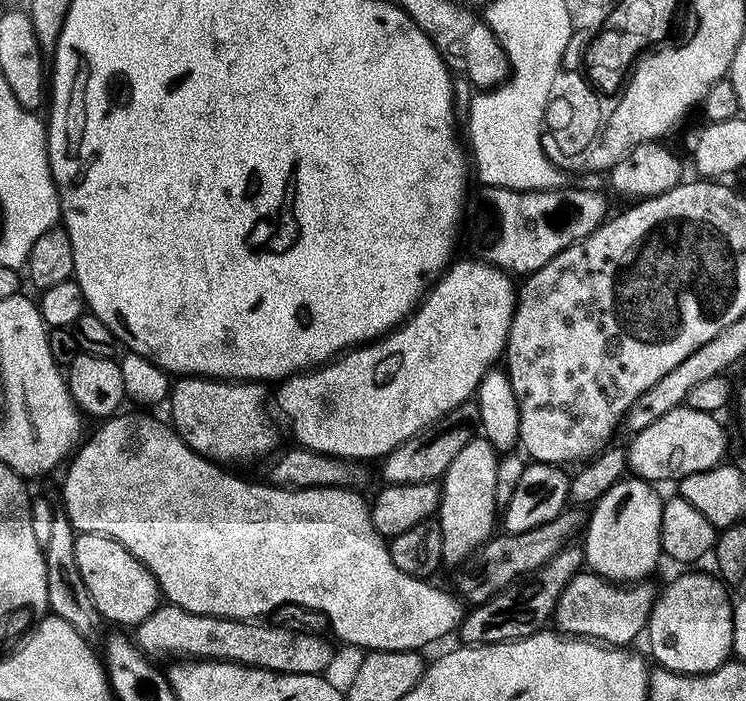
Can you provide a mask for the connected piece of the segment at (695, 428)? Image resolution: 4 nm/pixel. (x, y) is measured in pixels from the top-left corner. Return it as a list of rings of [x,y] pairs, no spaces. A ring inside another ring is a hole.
[[[681,406],[662,414],[658,422],[650,422],[626,444],[628,472],[645,482],[672,480],[679,482],[683,476],[710,470],[725,459],[728,452],[728,436],[710,412]]]

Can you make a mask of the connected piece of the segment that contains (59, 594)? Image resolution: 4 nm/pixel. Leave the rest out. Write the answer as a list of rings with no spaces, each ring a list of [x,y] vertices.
[[[62,508],[55,509],[52,517],[54,518],[53,529],[50,530],[50,539],[44,546],[48,607],[53,615],[64,618],[66,622],[74,626],[88,644],[99,645],[104,637],[104,629],[102,630],[104,619],[97,607],[94,606],[89,590],[86,589],[86,584],[78,571],[74,551],[76,531]]]

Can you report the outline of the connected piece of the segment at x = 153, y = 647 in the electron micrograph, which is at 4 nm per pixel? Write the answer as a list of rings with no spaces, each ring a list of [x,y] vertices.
[[[167,602],[161,603],[159,608],[155,608],[150,614],[150,618],[146,618],[142,623],[135,625],[134,639],[137,647],[144,651],[144,655],[149,658],[157,658],[156,656],[172,656],[168,658],[191,658],[193,660],[229,660],[235,664],[249,664],[252,668],[265,668],[271,672],[289,672],[290,674],[324,674],[329,670],[328,663],[332,660],[332,648],[324,640],[319,640],[316,636],[307,636],[306,633],[300,632],[295,636],[292,632],[280,632],[276,636],[276,632],[270,625],[264,624],[268,622],[257,622],[256,620],[235,620],[234,618],[222,618],[221,616],[211,616],[210,614],[194,614],[190,610],[182,610],[182,606],[174,606]]]

